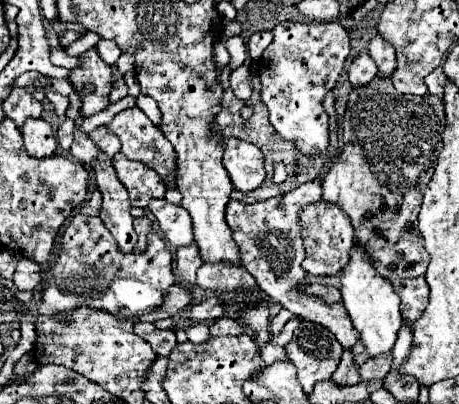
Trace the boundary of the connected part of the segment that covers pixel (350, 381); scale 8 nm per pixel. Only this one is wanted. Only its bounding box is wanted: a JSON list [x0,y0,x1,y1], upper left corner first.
[332,350,362,386]

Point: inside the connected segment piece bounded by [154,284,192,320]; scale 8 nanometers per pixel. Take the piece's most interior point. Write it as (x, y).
(178, 297)

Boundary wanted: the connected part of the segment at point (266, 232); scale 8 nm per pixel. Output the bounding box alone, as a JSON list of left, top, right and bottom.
[226,180,358,348]

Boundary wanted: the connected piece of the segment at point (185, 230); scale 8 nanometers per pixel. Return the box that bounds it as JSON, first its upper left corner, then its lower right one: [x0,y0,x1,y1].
[148,198,194,248]

